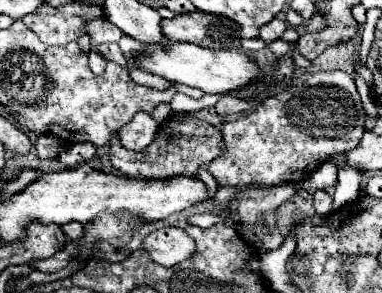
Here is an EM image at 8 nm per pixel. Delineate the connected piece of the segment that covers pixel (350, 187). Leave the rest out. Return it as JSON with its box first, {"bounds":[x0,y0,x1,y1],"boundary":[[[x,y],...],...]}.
{"bounds":[330,155,362,213],"boundary":[[[336,155],[330,159],[332,163],[340,165],[340,173],[338,173],[338,185],[336,185],[336,193],[334,193],[334,205],[332,205],[332,213],[336,213],[338,209],[342,209],[346,203],[356,201],[358,193],[360,193],[360,183],[362,183],[362,175],[360,171],[356,171],[354,167],[346,165],[346,155]]]}

